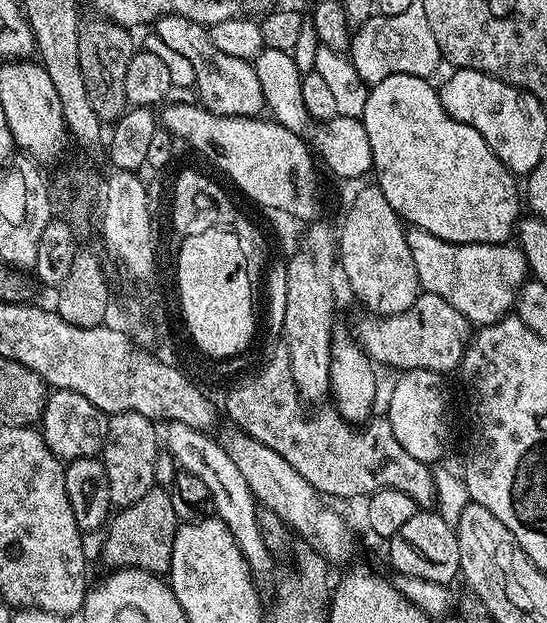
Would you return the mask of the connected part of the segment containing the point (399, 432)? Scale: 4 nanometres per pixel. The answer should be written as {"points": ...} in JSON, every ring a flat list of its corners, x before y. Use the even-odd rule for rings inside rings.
{"points":[[430,369,401,371,395,376,392,396,388,399,386,418,394,437,418,461,429,465,441,462,444,450,448,447,448,395,444,392,445,376]]}

